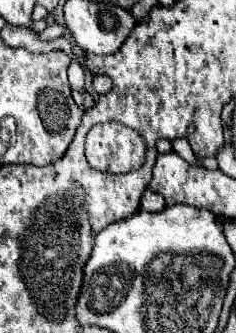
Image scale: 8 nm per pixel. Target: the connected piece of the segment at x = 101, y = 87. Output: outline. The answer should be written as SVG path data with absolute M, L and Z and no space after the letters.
M99 75L99 77L93 79L93 89L95 89L99 95L105 95L105 93L109 93L109 91L113 89L113 81L111 81L109 77L105 77L105 75Z

